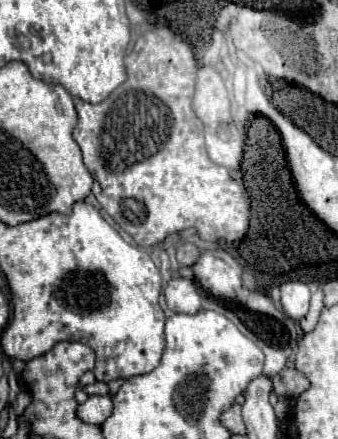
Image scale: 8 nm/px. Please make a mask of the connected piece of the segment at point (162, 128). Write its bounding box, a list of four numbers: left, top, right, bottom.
[74,26,250,246]

